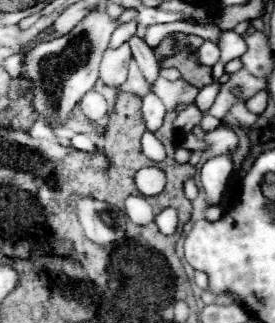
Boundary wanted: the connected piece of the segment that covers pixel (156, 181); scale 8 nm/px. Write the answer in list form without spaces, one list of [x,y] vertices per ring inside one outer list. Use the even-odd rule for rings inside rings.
[[[142,168],[136,174],[134,180],[136,180],[136,188],[144,196],[156,196],[156,194],[160,194],[162,188],[164,188],[164,184],[166,184],[166,176],[158,168]]]

